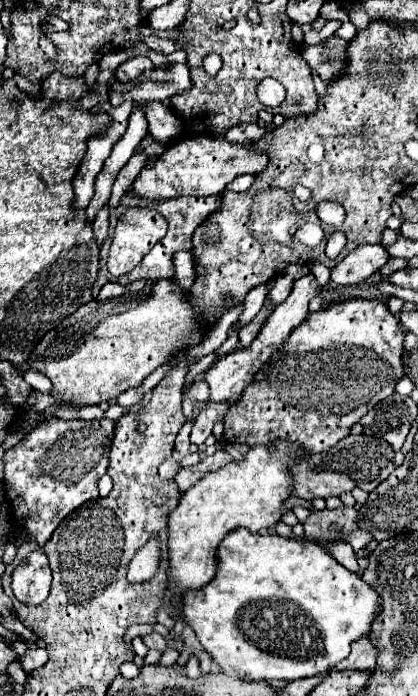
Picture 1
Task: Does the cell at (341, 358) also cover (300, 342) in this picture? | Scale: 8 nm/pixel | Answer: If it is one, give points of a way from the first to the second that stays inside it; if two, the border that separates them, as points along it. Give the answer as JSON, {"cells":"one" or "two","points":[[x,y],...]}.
{"cells":"one","points":[[322,340]]}

